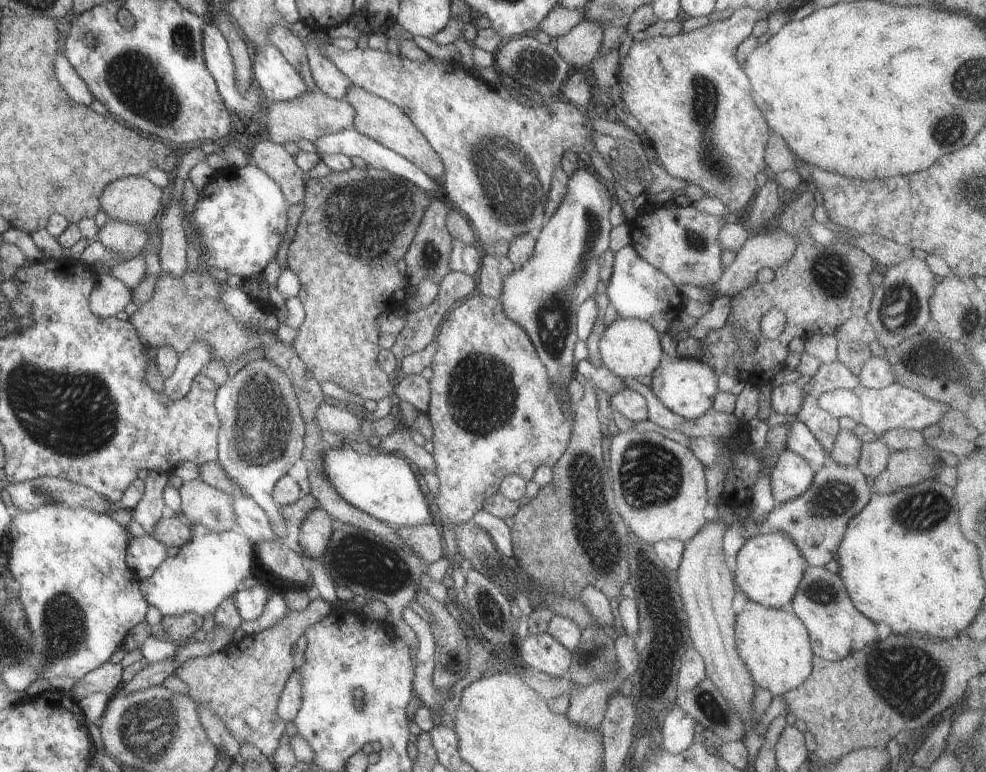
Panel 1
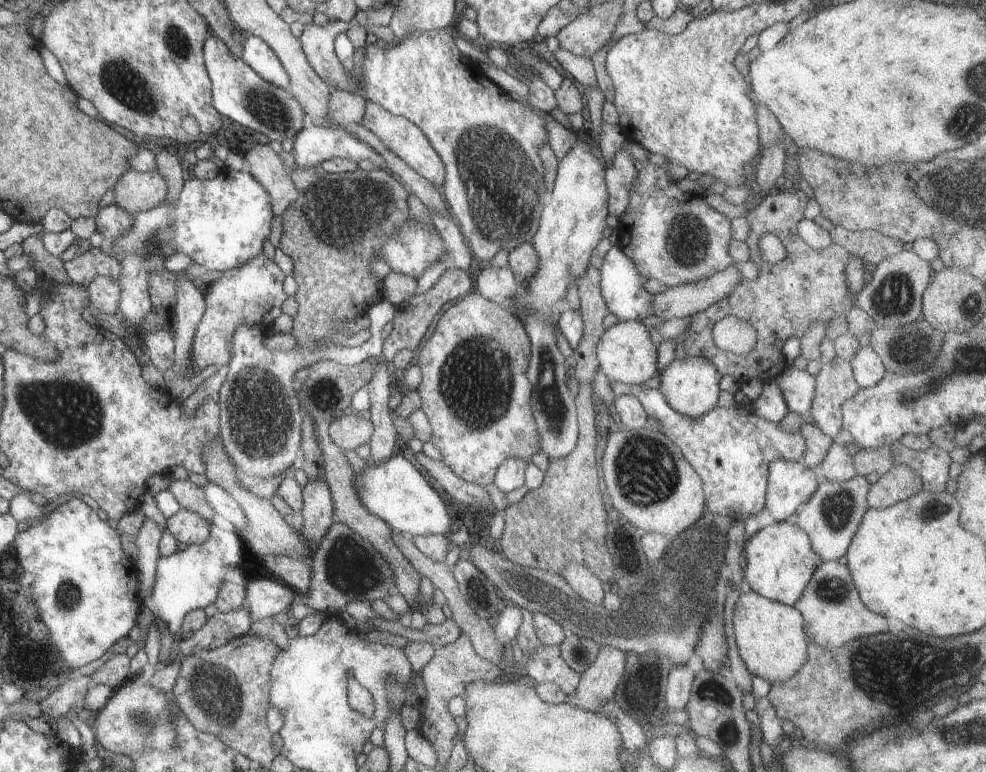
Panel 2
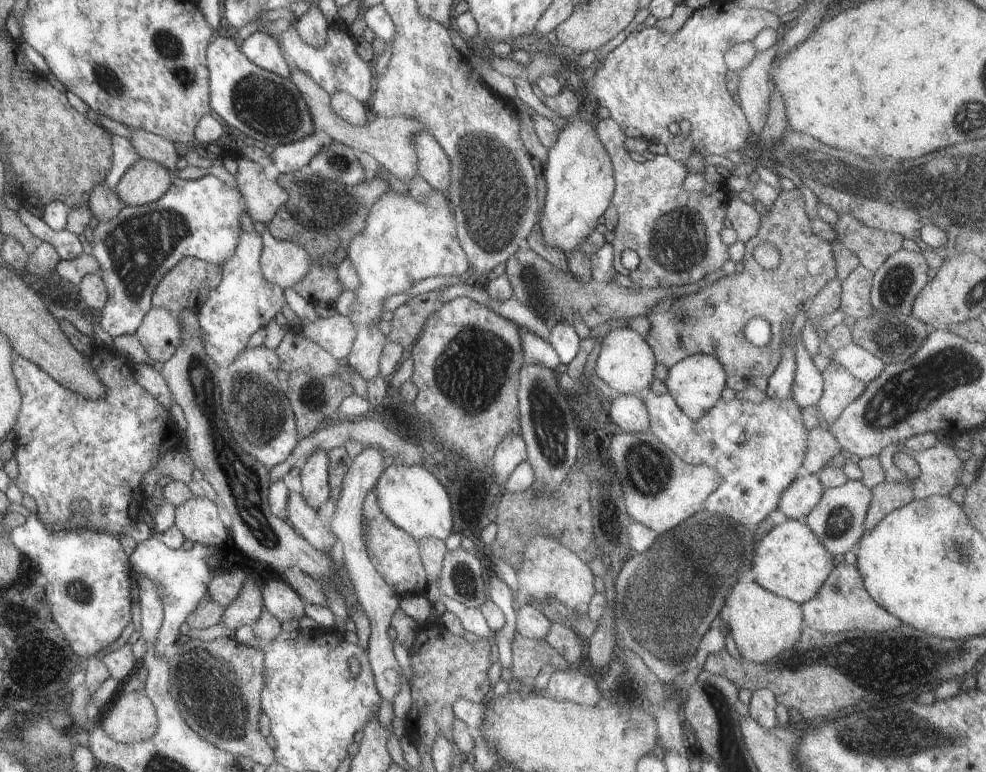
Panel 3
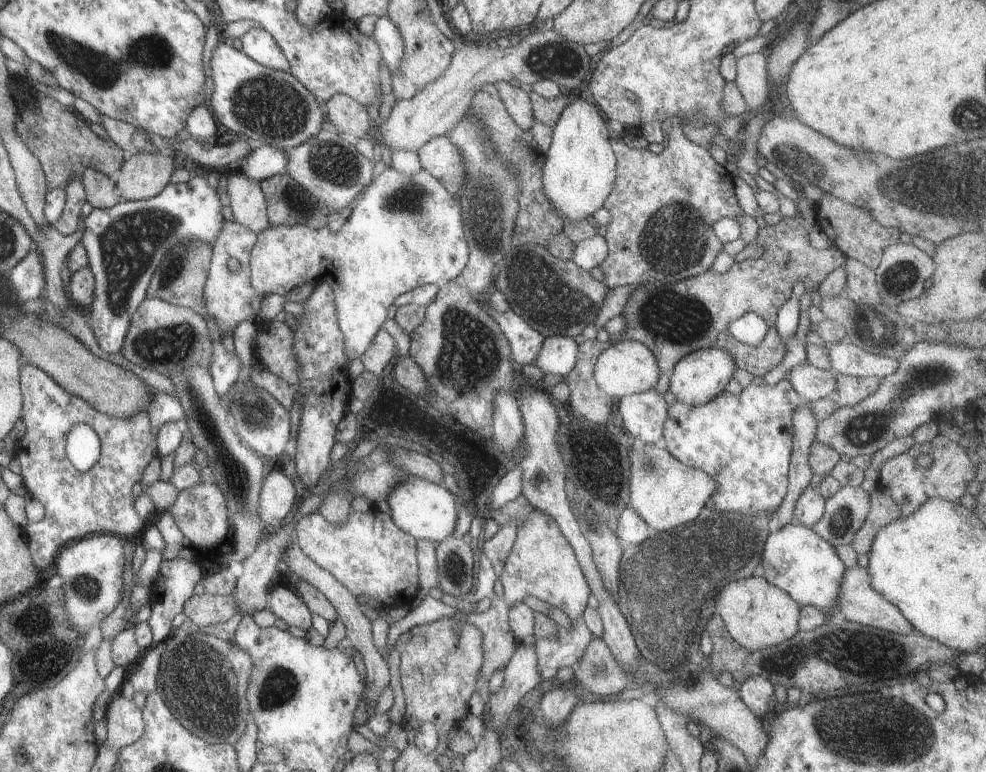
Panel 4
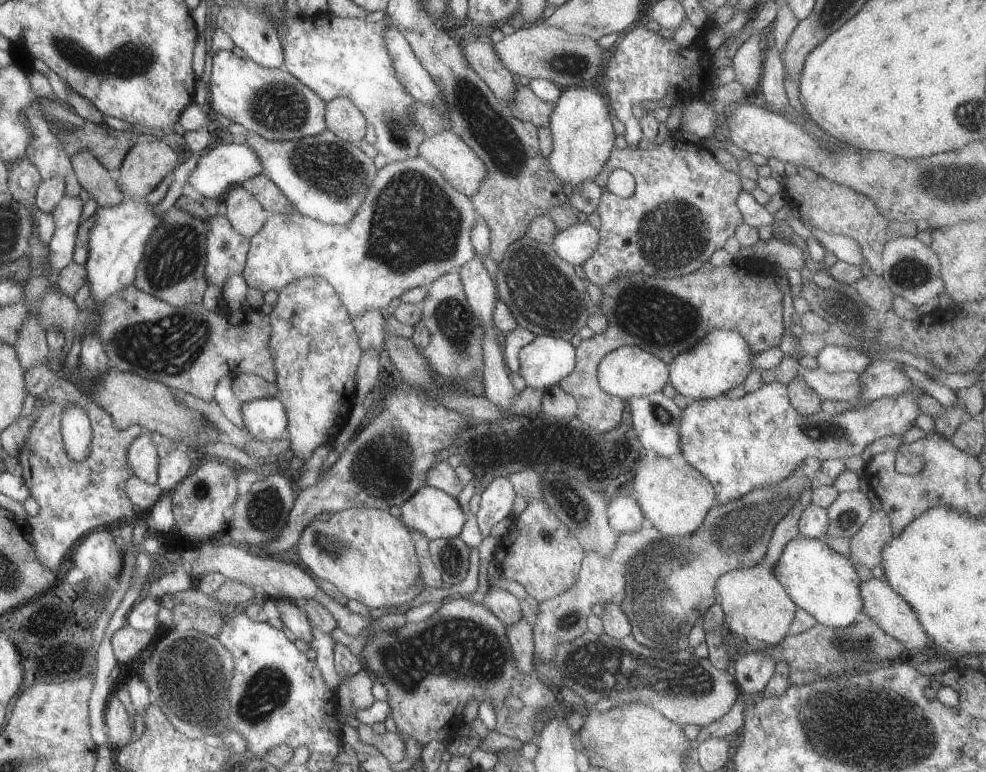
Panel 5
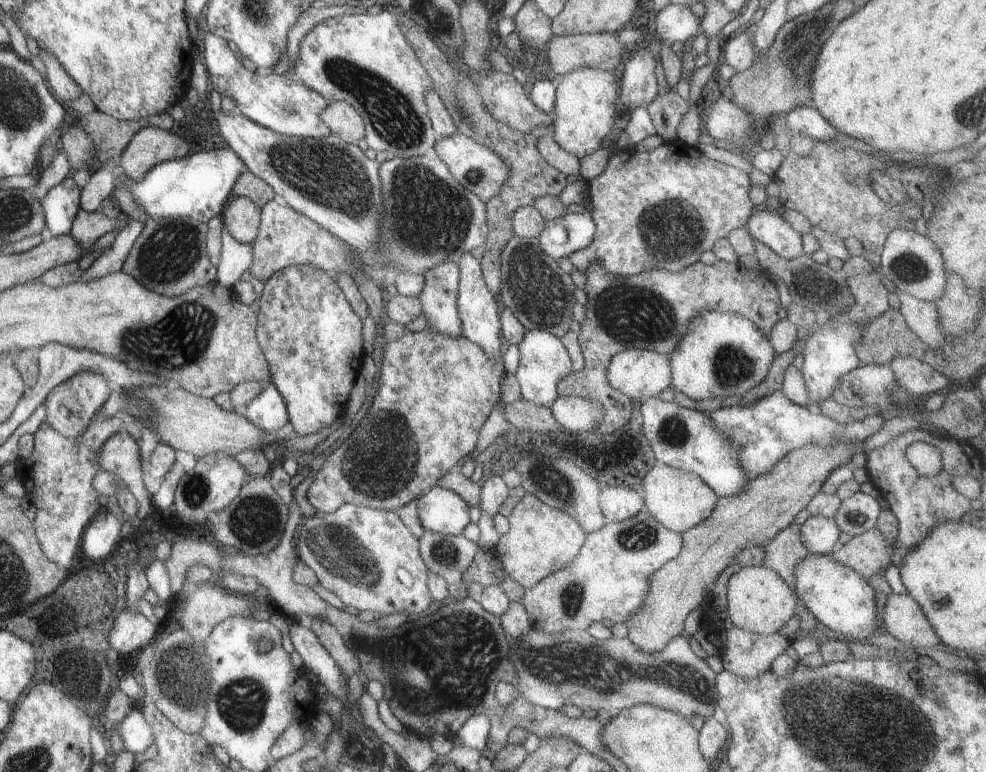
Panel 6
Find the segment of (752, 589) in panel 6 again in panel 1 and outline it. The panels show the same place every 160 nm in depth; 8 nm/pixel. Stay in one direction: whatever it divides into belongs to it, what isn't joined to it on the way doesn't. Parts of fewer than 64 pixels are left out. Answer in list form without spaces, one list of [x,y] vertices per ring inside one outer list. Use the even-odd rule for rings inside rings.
[[[748,600],[736,616],[735,636],[738,655],[742,658],[753,682],[779,696],[798,688],[812,674],[814,655],[806,626],[783,609],[767,608]]]

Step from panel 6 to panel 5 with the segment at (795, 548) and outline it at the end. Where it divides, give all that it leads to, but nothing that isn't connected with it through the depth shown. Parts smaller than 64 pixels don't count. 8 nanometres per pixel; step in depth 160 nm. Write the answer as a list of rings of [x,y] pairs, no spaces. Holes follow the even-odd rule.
[[[796,500],[792,504],[792,510],[788,512],[788,516],[782,518],[782,521],[776,524],[774,531],[771,533],[766,556],[764,556],[760,565],[769,569],[775,568],[778,558],[780,558],[784,548],[786,548],[786,544],[800,536],[799,521],[801,520],[802,512],[803,506],[799,500]]]

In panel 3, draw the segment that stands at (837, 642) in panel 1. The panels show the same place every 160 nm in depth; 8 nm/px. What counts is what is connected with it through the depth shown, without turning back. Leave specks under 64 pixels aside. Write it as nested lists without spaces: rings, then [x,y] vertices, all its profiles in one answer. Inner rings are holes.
[[[838,564],[832,568],[830,576],[818,590],[818,594],[801,606],[803,623],[807,628],[824,633],[847,632],[889,632],[898,630],[903,623],[879,606],[864,588],[862,576],[855,565]]]

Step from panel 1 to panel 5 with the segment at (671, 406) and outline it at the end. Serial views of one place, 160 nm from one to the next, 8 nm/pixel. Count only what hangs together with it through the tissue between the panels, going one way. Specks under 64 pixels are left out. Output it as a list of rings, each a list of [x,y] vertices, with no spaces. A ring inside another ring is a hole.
[[[709,329],[698,345],[676,356],[669,365],[669,384],[693,401],[704,401],[726,395],[732,388],[744,384],[746,378],[755,370],[752,366],[754,352],[741,334],[731,329]]]

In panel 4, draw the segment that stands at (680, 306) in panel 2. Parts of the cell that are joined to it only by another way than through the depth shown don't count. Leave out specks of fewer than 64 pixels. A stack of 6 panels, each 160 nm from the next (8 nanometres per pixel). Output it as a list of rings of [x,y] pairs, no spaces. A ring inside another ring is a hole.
[[[522,244],[505,254],[494,289],[506,296],[512,312],[544,338],[566,336],[575,339],[588,324],[596,321],[609,287],[594,280],[571,260],[558,260],[542,246]]]

